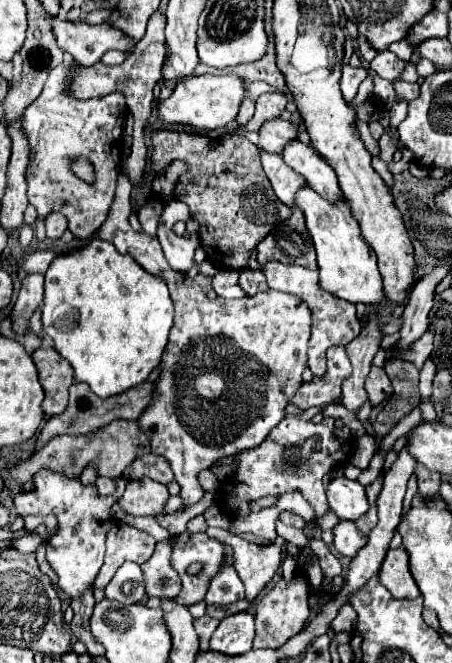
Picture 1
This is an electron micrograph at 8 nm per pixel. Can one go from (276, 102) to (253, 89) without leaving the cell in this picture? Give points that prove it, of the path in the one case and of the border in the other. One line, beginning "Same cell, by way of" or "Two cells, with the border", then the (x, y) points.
Two cells, with the border (255, 101), (257, 101), (257, 99), (261, 95), (272, 93), (276, 90)

